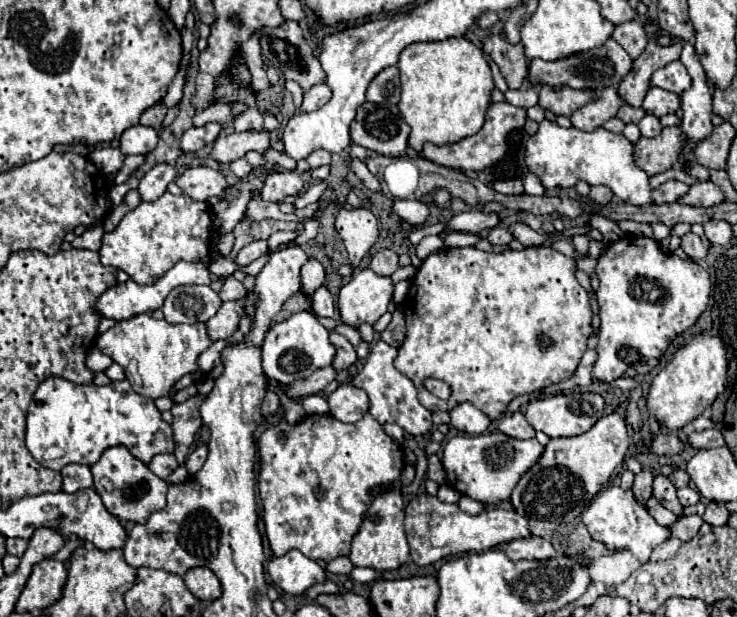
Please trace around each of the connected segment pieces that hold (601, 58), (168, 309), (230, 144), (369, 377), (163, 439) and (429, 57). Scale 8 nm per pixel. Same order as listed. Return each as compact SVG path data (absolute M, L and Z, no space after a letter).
M609 38L601 48L593 48L569 58L561 58L555 62L545 62L545 60L531 60L529 64L529 82L533 82L535 86L543 86L543 84L551 84L555 88L559 88L561 84L567 84L571 88L583 90L583 88L593 88L593 90L603 90L607 86L619 84L629 70L633 68L633 60L631 56L613 40Z
M177 286L163 304L165 320L171 324L207 322L221 306L221 298L209 286Z
M247 130L247 132L241 132L241 134L221 134L213 144L213 150L211 150L211 156L217 160L217 162L223 162L223 164L229 164L237 158L243 158L245 152L249 150L255 150L259 154L263 154L267 148L269 148L269 138L271 138L271 132L269 130Z
M379 340L375 344L371 344L371 352L369 352L369 358L363 366L363 370L353 378L353 384L357 388L363 388L371 400L371 408L369 408L369 414L379 422L379 424L385 424L385 422L395 422L399 424L407 434L413 434L413 436L421 436L421 434L427 434L433 426L431 422L431 412L427 408L421 406L421 402L417 400L417 388L415 384L403 376L395 366L393 366L393 360L397 358L397 348L395 346L389 346L387 342Z
M49 376L39 384L27 412L27 448L47 468L53 468L53 460L43 460L43 452L51 444L57 444L65 452L61 458L65 464L77 462L87 466L95 464L103 450L117 444L127 446L133 456L147 464L155 454L175 450L171 424L163 422L155 402L133 392L127 380L95 386L73 384L61 376Z
M463 36L447 38L439 42L419 42L419 44L407 46L401 52L397 66L401 72L401 100L397 106L399 106L401 118L411 126L409 146L415 152L421 152L425 142L433 142L437 146L455 144L481 130L485 120L485 110L491 104L491 90L495 88L491 78L491 68L483 58L481 48L477 48Z

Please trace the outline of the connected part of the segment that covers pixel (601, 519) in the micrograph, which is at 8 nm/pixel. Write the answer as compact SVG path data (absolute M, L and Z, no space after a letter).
M611 486L605 488L603 492L599 492L593 502L589 504L589 508L583 512L583 522L589 530L589 534L595 540L601 540L607 548L615 548L615 550L629 550L633 552L641 562L647 562L651 552L669 538L669 528L659 526L647 512L645 506L637 504L637 500L633 498L631 490L623 490L619 486Z

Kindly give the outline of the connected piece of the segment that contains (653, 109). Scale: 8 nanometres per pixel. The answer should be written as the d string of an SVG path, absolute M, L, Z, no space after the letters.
M651 88L643 100L643 110L653 116L673 114L681 108L681 98L675 92L667 92L663 88Z

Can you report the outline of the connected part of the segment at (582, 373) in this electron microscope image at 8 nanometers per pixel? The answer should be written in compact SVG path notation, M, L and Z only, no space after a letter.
M587 350L575 370L575 374L567 380L567 382L560 382L558 384L551 385L543 389L543 392L550 395L556 395L559 393L567 392L575 388L575 386L589 386L591 384L591 370L593 370L593 364L597 360L597 352L595 350Z

